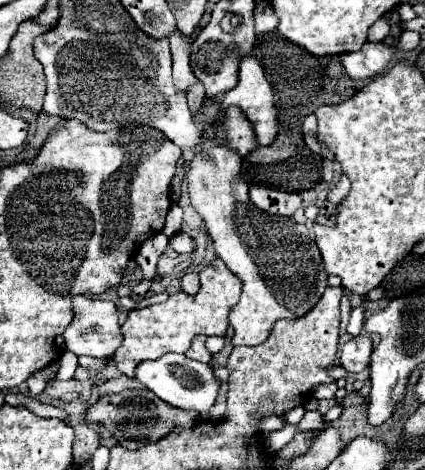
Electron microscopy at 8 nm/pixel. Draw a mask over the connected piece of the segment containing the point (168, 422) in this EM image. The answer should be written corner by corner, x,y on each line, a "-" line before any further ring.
127,389
127,391
115,393
115,395
101,397
95,405
91,405
87,409
87,421
103,423
121,447
135,451
137,445
141,445
141,441
143,443
157,441
157,439
165,437
177,425
193,427
199,421
199,415
195,411
183,411
183,409
163,403
149,389

